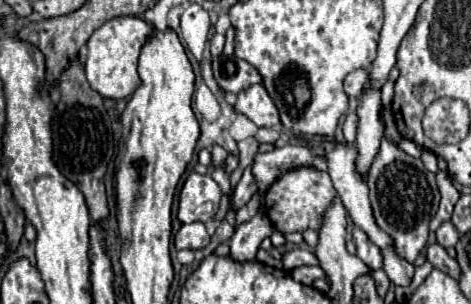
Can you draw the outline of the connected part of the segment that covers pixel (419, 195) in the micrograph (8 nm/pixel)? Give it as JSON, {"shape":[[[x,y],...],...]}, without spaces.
{"shape":[[[383,108],[381,118],[385,124],[385,132],[381,138],[381,148],[369,168],[369,198],[377,224],[395,240],[395,250],[405,260],[413,262],[427,244],[429,222],[439,208],[439,188],[435,182],[435,174],[427,172],[421,160],[411,158],[399,148],[401,134],[395,126],[391,108]]]}

